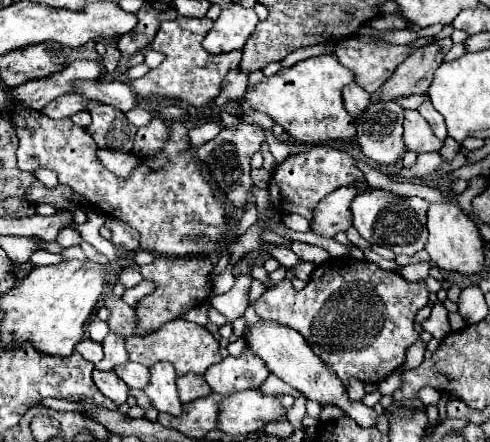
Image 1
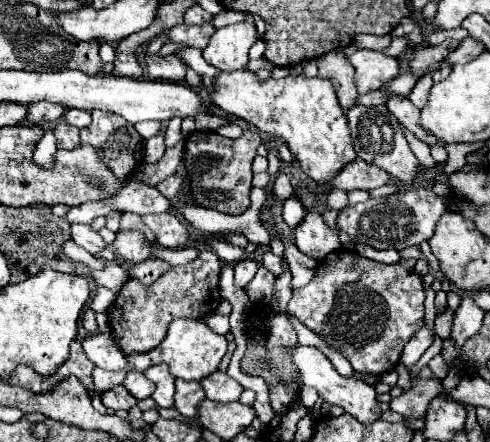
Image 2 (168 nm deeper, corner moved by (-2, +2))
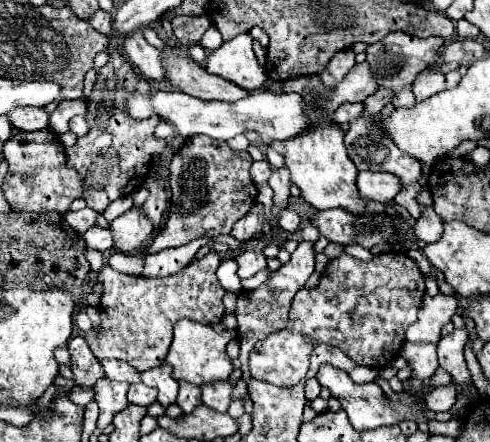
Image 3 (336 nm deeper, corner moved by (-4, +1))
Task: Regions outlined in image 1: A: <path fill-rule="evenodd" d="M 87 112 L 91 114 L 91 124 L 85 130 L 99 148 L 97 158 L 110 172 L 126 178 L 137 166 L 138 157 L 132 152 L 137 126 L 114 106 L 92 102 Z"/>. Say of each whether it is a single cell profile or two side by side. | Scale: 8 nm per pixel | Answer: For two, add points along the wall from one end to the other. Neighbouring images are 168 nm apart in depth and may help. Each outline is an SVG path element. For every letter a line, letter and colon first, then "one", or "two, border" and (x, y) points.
A: two, border (99, 149), (107, 148), (131, 152)

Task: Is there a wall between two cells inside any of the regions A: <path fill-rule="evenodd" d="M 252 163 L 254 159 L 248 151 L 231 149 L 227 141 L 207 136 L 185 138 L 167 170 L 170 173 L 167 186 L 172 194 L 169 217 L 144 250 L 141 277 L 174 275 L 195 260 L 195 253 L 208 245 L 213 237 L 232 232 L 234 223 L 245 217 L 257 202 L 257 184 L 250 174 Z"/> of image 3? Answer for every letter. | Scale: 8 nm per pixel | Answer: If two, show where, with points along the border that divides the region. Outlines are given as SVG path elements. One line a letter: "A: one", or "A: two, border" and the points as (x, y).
A: two, border (211, 238), (209, 236), (200, 236), (180, 246), (172, 246), (144, 253)

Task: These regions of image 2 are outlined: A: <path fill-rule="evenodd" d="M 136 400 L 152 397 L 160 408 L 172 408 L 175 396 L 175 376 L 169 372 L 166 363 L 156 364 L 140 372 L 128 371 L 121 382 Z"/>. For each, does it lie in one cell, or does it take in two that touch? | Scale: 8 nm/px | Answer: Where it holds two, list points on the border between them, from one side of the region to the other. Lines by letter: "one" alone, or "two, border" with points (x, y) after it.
A: two, border (143, 372), (154, 385), (152, 396)

